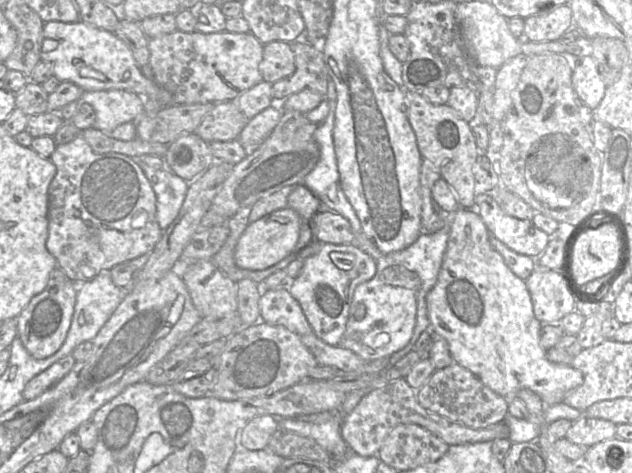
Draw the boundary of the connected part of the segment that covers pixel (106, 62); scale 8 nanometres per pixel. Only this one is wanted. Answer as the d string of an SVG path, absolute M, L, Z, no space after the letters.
M81 20L75 23L50 21L44 23L43 38L58 42L55 50L41 51L40 58L53 64L53 75L60 82L73 82L85 92L121 89L134 92L144 99L153 99L163 106L174 104L167 90L143 75L129 47L113 32Z

